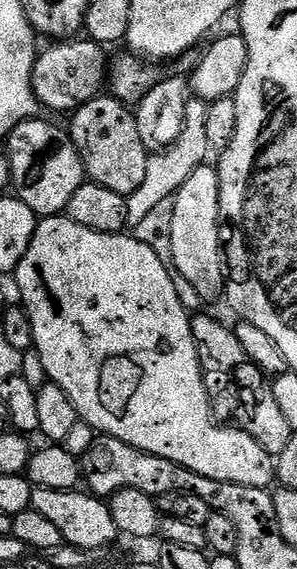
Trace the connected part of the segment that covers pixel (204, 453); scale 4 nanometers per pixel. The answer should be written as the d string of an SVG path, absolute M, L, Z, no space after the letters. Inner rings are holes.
M55 216L41 219L32 236L32 244L20 260L16 271L18 278L18 294L20 304L28 312L32 320L34 336L34 350L38 354L38 362L53 385L64 388L64 392L76 408L79 419L87 422L99 435L107 434L116 440L124 440L124 444L132 444L132 448L140 448L152 456L164 456L164 460L172 460L200 476L208 476L208 480L220 480L228 484L240 484L248 488L265 490L273 487L276 482L276 462L271 454L264 452L260 444L252 436L248 436L241 428L229 430L226 426L214 426L214 418L210 415L210 394L206 391L206 378L202 375L204 363L198 352L198 345L192 336L190 327L191 315L176 294L176 287L172 282L171 267L162 262L160 256L134 238L129 233L101 234L92 232L92 228L84 228L76 224L69 216Z

